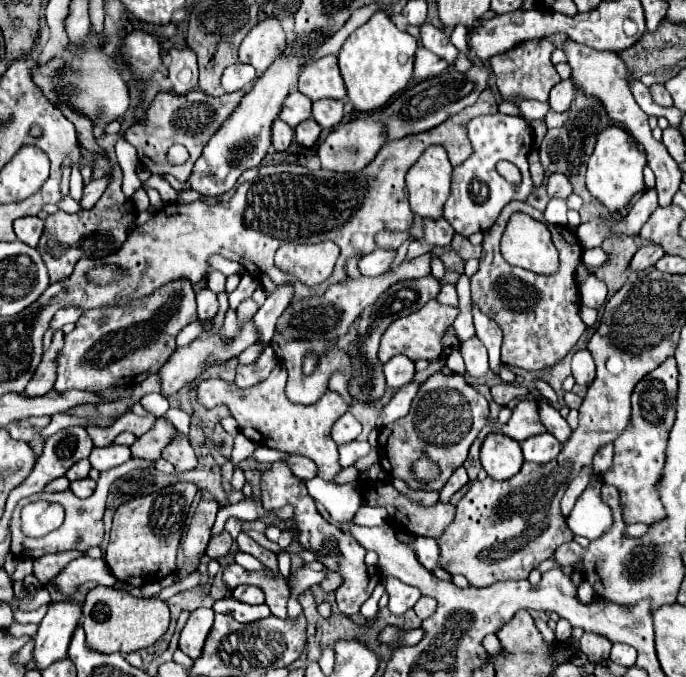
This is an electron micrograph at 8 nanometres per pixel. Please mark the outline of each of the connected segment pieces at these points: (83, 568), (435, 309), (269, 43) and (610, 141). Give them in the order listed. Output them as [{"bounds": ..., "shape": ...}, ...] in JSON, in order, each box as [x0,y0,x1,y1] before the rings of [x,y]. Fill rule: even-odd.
[{"bounds":[50,556,114,598],"shape":[[[82,556],[68,562],[50,580],[50,586],[58,590],[62,596],[72,598],[84,582],[98,582],[102,586],[112,586],[114,574],[108,570],[108,564],[104,560],[92,560],[90,556]]]},{"bounds":[378,300,460,364],"shape":[[[430,300],[418,312],[412,312],[410,316],[404,316],[404,318],[392,322],[380,340],[380,350],[378,350],[380,362],[384,364],[396,354],[404,354],[410,360],[420,360],[420,358],[422,360],[438,360],[442,356],[442,338],[444,338],[446,330],[454,324],[458,314],[460,314],[458,308],[444,306],[438,300]]]},{"bounds":[238,18,286,74],"shape":[[[276,18],[258,22],[238,48],[238,58],[244,64],[256,68],[256,74],[264,74],[266,68],[284,52],[286,34]]]},{"bounds":[586,126,646,210],"shape":[[[608,126],[596,138],[594,152],[588,160],[586,186],[594,198],[598,198],[604,206],[608,206],[608,210],[622,210],[634,194],[644,190],[644,180],[642,180],[644,166],[646,166],[646,156],[638,150],[634,140],[622,128]]]}]

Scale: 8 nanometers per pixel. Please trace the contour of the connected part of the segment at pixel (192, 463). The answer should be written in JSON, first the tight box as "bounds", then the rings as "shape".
{"bounds":[162,430,196,472],"shape":[[[178,430],[172,436],[172,440],[164,446],[162,458],[172,462],[176,472],[184,472],[184,470],[196,468],[196,456],[194,456],[194,450],[192,450],[192,446],[188,442],[188,436],[184,436]]]}

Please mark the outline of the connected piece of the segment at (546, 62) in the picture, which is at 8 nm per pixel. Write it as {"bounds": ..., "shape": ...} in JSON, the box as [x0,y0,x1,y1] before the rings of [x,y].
{"bounds":[490,38,560,102],"shape":[[[542,38],[542,40],[520,42],[520,44],[516,44],[516,48],[510,48],[502,54],[496,54],[490,60],[490,66],[496,74],[496,86],[502,94],[502,98],[510,100],[512,96],[524,96],[524,98],[548,102],[548,92],[552,90],[554,84],[560,82],[560,76],[550,62],[552,50],[554,50],[554,44]]]}

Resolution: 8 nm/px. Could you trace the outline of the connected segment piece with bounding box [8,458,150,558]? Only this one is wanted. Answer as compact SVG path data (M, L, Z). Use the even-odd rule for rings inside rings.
M132 458L128 464L122 464L122 466L118 466L118 468L112 468L110 472L102 472L100 478L98 478L98 484L96 484L94 494L92 494L90 498L86 498L86 500L76 498L76 496L72 494L72 490L54 492L54 494L50 494L50 492L38 492L38 494L32 494L32 496L28 496L28 498L22 498L22 500L16 504L14 512L12 512L12 520L10 520L10 528L8 528L8 530L10 530L10 536L12 536L10 552L12 552L16 558L40 558L40 556L44 556L44 554L56 554L56 552L64 552L64 550L88 550L88 548L92 548L92 546L100 546L102 540L104 540L102 514L104 514L104 506L106 506L106 496L108 496L110 484L112 484L116 478L120 478L120 474L128 474L128 470L136 470L136 468L144 468L144 466L150 466L150 462ZM36 500L46 500L46 502L58 502L58 504L62 504L64 510L66 510L66 520L64 520L64 524L62 524L58 530L54 530L54 532L50 532L50 534L46 534L46 536L42 536L42 538L28 538L28 536L24 536L22 530L20 530L20 518L18 518L18 516L20 516L20 508L22 508L24 504L36 502Z

